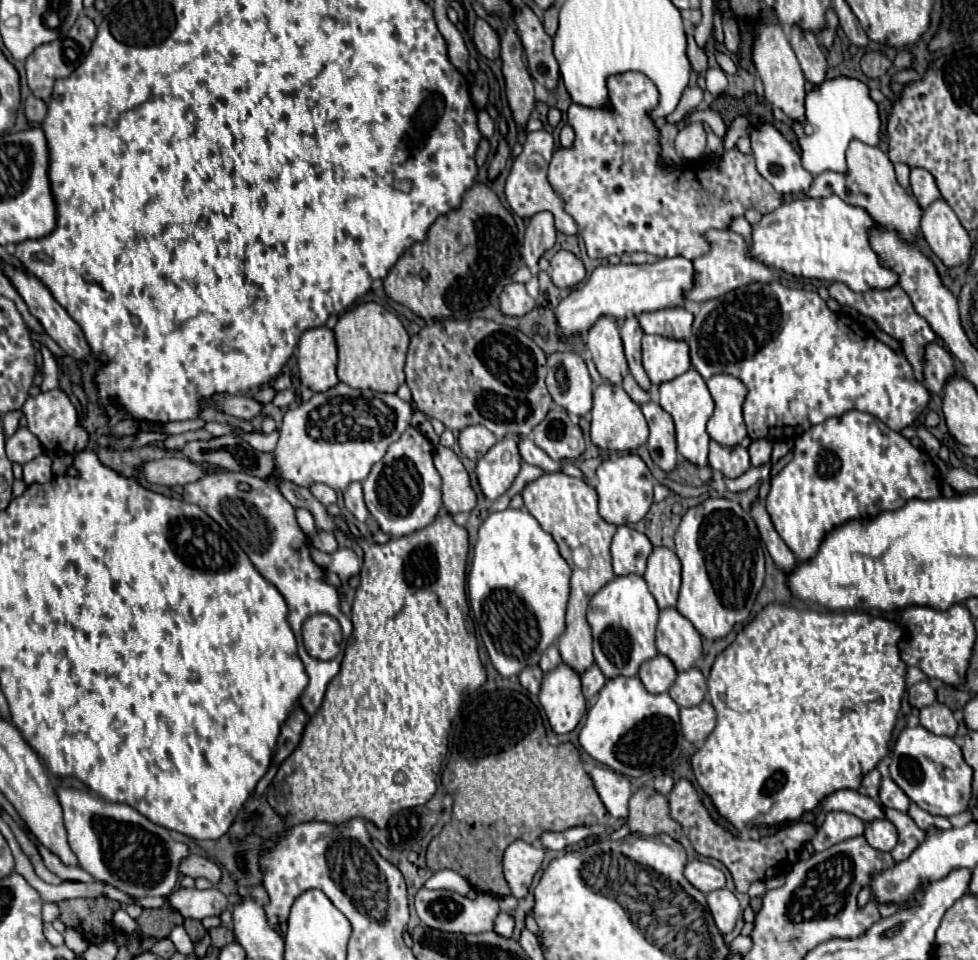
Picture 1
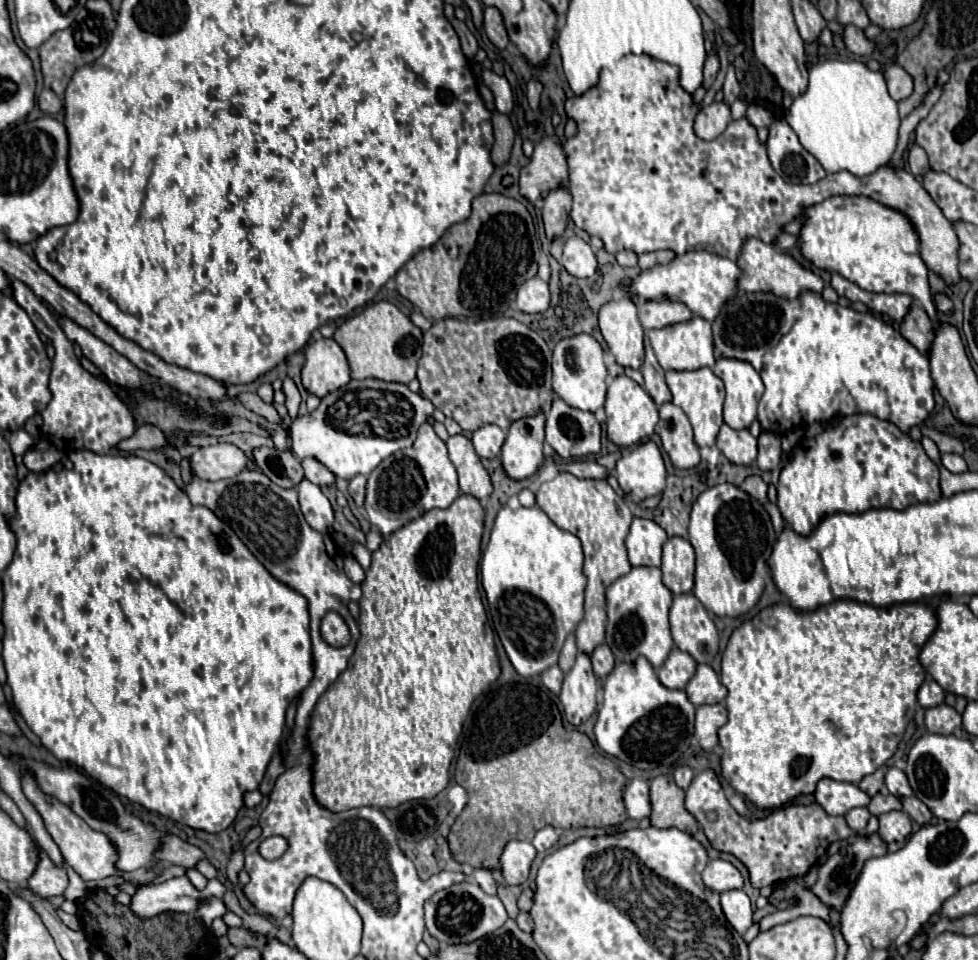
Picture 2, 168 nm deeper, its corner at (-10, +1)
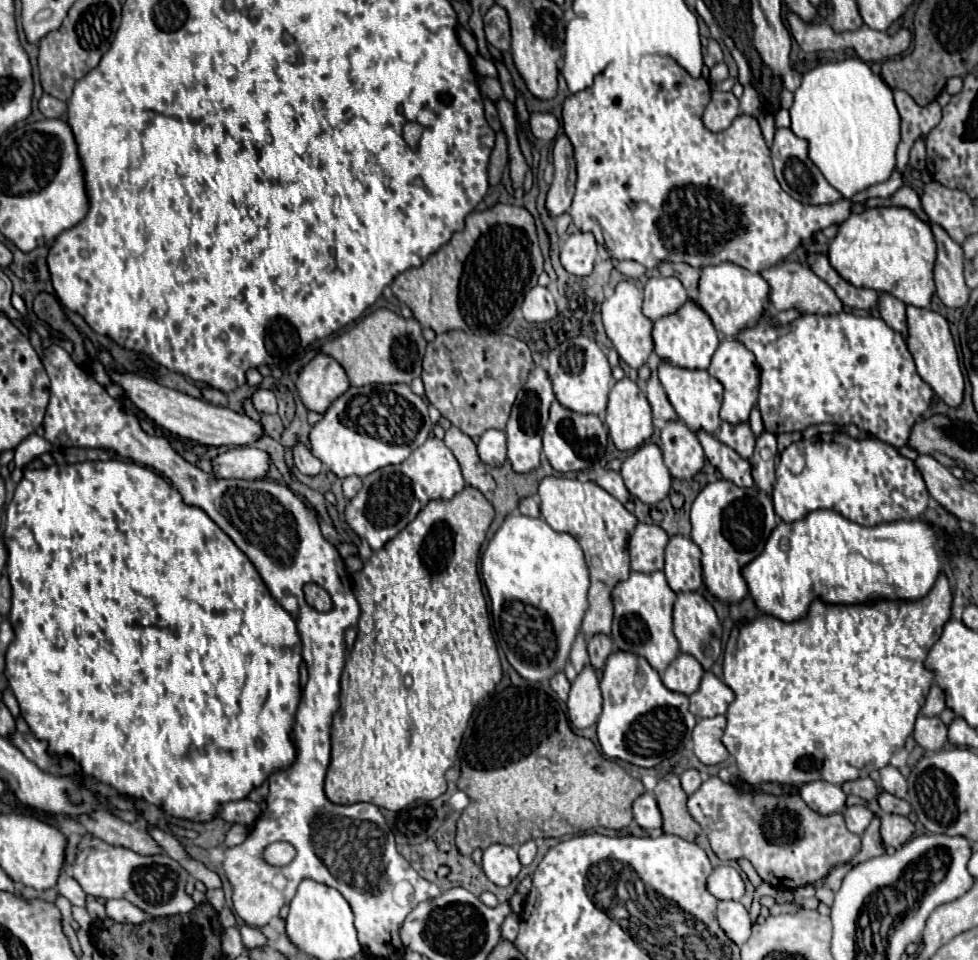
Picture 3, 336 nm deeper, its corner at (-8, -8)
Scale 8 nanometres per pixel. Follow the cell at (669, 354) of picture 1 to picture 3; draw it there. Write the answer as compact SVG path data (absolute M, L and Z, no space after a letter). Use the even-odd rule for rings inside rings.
M688 299L676 313L664 315L658 321L654 321L652 335L654 335L654 351L658 353L658 357L668 359L672 365L686 369L706 369L718 347L718 333L712 321L694 299Z

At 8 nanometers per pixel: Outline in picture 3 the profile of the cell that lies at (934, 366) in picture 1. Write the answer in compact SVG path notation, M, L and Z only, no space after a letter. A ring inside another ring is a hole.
M890 293L878 295L878 313L880 317L898 333L906 337L906 305L892 297Z

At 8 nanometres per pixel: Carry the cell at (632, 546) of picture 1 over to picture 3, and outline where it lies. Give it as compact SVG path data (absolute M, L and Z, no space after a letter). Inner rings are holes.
M640 523L628 543L632 571L640 573L662 571L666 543L668 543L668 533L660 525Z

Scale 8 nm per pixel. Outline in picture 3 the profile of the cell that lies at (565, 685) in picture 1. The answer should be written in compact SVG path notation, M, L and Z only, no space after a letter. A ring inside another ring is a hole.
M586 665L586 669L582 669L582 673L572 681L566 705L574 727L586 729L598 721L602 713L602 695L594 667Z

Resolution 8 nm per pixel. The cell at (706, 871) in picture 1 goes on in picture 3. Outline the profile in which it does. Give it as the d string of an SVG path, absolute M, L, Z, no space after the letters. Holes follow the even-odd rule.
M720 865L708 877L708 891L716 899L734 899L734 901L738 901L744 895L744 879L734 867Z

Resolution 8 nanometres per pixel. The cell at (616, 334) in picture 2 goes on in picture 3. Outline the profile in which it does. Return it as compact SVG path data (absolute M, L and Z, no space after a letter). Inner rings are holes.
M620 281L614 293L602 303L602 321L608 337L612 339L618 355L634 369L640 369L654 351L652 327L654 323L642 313L642 291L632 281Z

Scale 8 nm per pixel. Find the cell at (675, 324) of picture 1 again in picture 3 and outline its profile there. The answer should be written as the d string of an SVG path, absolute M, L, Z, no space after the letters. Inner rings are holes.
M652 277L644 287L642 311L656 321L666 313L678 311L688 299L684 285L676 277Z

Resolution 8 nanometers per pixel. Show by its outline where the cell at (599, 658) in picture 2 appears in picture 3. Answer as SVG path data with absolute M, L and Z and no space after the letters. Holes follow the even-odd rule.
M592 635L588 639L588 653L590 653L590 663L592 667L600 669L606 663L606 657L612 653L612 639L608 635Z

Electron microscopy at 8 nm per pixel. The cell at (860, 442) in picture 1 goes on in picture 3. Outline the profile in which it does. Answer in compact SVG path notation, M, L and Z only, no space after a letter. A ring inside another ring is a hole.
M822 433L812 439L800 439L788 445L776 467L776 483L774 483L774 511L782 521L800 521L806 513L814 509L832 509L846 519L860 525L880 525L888 521L912 521L920 519L924 509L928 507L928 489L916 469L916 465L900 457L892 445L882 443L880 439L864 439L856 441L846 433Z

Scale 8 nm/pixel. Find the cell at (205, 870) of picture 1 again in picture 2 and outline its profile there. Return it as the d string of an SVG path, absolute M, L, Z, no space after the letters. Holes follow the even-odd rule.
M166 834L164 848L160 850L160 858L188 870L188 868L196 868L196 864L202 862L206 858L206 854L198 846L192 846L188 842L180 840L178 836Z

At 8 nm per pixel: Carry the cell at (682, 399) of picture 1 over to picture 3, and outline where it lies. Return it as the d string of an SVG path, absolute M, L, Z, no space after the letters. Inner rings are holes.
M660 361L658 363L658 379L666 391L666 397L670 399L672 407L676 409L678 417L692 429L704 429L708 433L716 433L720 427L720 403L722 403L722 383L714 377L708 375L708 371L702 369L684 369L684 367L676 367L670 361Z

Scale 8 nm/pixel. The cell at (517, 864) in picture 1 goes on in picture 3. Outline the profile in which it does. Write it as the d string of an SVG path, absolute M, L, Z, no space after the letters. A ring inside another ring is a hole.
M490 845L482 855L482 871L496 885L510 885L510 881L520 873L522 865L518 853L508 845Z

